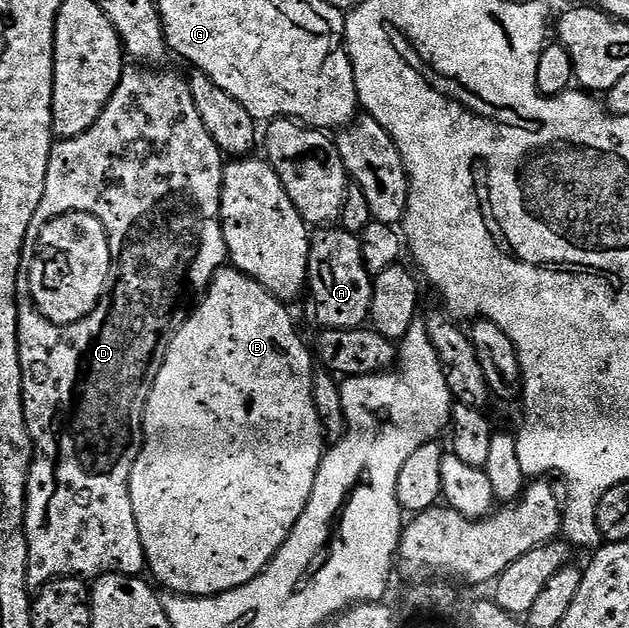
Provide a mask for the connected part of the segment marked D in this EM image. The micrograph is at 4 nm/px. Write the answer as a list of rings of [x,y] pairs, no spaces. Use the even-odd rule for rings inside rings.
[[[140,67],[125,68],[114,95],[108,100],[107,107],[91,128],[82,135],[66,137],[53,144],[46,173],[46,191],[42,195],[42,203],[38,205],[38,211],[34,213],[32,226],[28,229],[24,240],[23,260],[30,263],[36,257],[36,244],[46,223],[50,223],[58,215],[74,215],[75,213],[94,215],[106,227],[112,244],[114,262],[114,284],[110,289],[110,299],[105,300],[100,308],[86,319],[73,325],[55,325],[50,323],[50,319],[43,317],[36,310],[27,272],[21,271],[18,275],[16,306],[18,307],[18,347],[20,348],[24,391],[24,418],[34,450],[32,468],[28,470],[28,505],[24,508],[24,534],[28,540],[28,584],[36,591],[43,585],[49,585],[53,579],[58,577],[95,579],[107,573],[138,577],[145,572],[146,558],[134,515],[130,483],[136,466],[136,458],[139,457],[141,451],[138,438],[142,433],[146,403],[150,399],[154,379],[158,379],[158,371],[164,365],[164,356],[168,353],[173,339],[176,338],[176,332],[187,323],[197,308],[198,302],[208,292],[208,286],[212,284],[216,274],[226,265],[228,248],[224,242],[224,228],[220,222],[220,196],[222,195],[226,158],[220,152],[218,143],[214,143],[210,131],[206,131],[206,123],[202,123],[202,115],[198,115],[198,107],[194,105],[194,95],[190,93],[188,86],[188,77],[184,75],[179,77],[176,73],[160,72],[164,71],[145,71]]]

